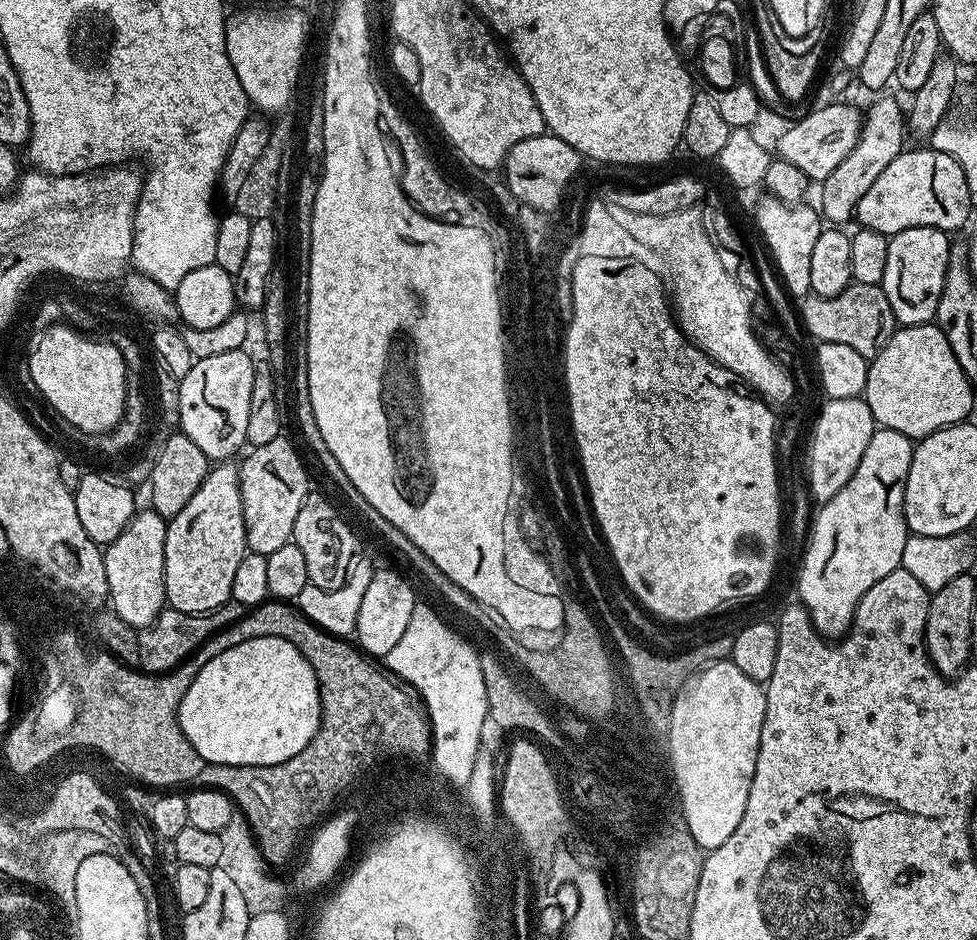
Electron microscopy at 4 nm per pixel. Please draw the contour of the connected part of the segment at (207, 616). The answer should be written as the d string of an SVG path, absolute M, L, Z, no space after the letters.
M235 602L223 604L212 612L183 612L166 606L158 614L158 618L154 618L152 624L139 629L139 667L147 673L172 671L176 665L183 663L185 659L191 656L208 637L213 636L220 629L228 627L235 620L239 620L245 611L244 605Z

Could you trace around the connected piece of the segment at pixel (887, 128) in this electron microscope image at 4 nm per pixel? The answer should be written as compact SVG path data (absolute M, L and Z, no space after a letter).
M884 96L881 100L874 101L868 112L866 108L854 150L850 150L850 154L846 154L846 158L834 169L834 174L830 174L819 185L818 208L829 225L844 226L847 225L847 220L851 221L855 217L856 207L865 197L866 190L874 186L878 174L882 174L882 170L886 170L886 166L890 166L890 162L894 162L894 158L905 151L904 136L906 137L906 112L904 108L900 109L900 104L894 97Z

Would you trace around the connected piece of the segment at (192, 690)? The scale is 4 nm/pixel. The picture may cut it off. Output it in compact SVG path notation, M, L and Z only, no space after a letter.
M263 636L238 642L206 662L182 698L177 711L180 731L205 764L258 767L274 766L302 754L320 729L320 683L306 658L286 638Z

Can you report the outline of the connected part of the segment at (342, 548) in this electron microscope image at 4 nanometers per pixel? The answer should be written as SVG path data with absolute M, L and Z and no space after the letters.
M310 490L304 495L298 518L294 518L291 543L302 550L308 583L318 586L318 590L338 590L338 586L346 582L348 571L358 559L355 530L340 517L339 510L316 490Z

